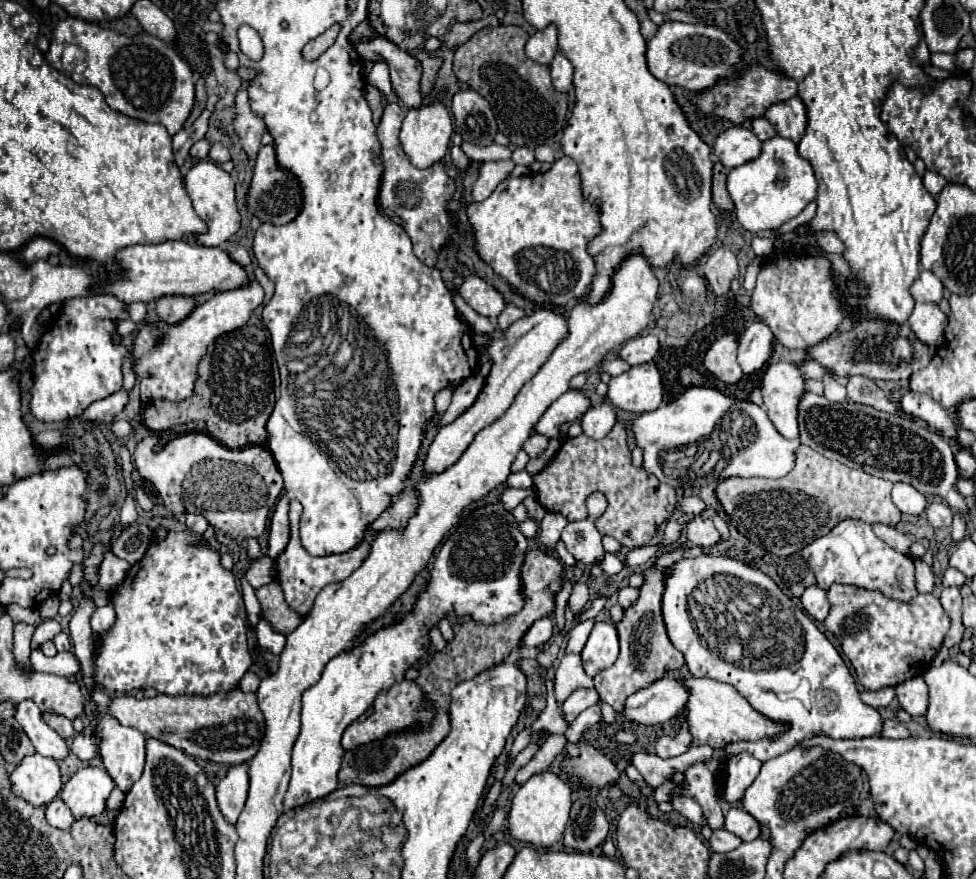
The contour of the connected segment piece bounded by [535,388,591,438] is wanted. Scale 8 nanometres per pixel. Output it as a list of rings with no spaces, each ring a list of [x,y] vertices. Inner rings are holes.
[[[569,388],[561,398],[557,398],[547,412],[541,416],[541,420],[537,422],[535,430],[539,434],[545,434],[549,438],[555,438],[559,434],[559,426],[565,422],[575,422],[577,418],[581,418],[587,410],[591,408],[591,400],[585,392],[581,390],[573,390]]]

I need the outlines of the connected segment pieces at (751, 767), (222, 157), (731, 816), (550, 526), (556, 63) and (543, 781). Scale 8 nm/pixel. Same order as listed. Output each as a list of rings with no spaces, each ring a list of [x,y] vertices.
[[[741,752],[737,756],[731,756],[727,762],[727,782],[725,782],[725,790],[723,790],[723,798],[729,804],[735,804],[743,798],[745,790],[753,784],[753,780],[757,778],[761,770],[761,762],[757,758],[753,758],[747,752]]]
[[[215,142],[213,146],[211,146],[211,152],[209,152],[209,158],[213,160],[213,162],[217,162],[217,164],[221,164],[221,162],[227,162],[227,160],[231,160],[231,156],[229,156],[229,150],[221,144],[221,142]]]
[[[733,806],[725,816],[725,828],[733,834],[737,834],[743,842],[751,842],[761,834],[761,826],[751,814],[747,814],[743,808]]]
[[[547,512],[545,518],[541,520],[541,524],[539,524],[539,538],[549,550],[555,548],[555,542],[559,540],[565,524],[567,524],[567,520],[561,514],[555,514],[555,512]]]
[[[557,52],[549,68],[551,68],[551,80],[553,80],[555,90],[559,90],[559,92],[567,92],[567,90],[571,88],[573,64],[571,64],[561,52]]]
[[[551,772],[535,774],[515,792],[511,800],[511,810],[507,816],[509,836],[513,840],[537,848],[551,848],[555,842],[563,838],[565,824],[569,820],[569,808],[571,808],[571,786]]]

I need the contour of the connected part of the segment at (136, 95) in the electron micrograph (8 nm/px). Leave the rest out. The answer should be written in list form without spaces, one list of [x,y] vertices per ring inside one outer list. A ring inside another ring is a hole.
[[[65,18],[57,24],[53,42],[45,52],[45,60],[59,72],[63,72],[61,54],[69,44],[79,46],[89,58],[87,70],[83,74],[69,74],[73,82],[99,88],[107,104],[125,116],[143,122],[159,122],[169,130],[169,134],[175,134],[183,128],[195,102],[193,72],[187,62],[165,42],[151,34],[127,38],[97,24],[89,24],[77,18]]]

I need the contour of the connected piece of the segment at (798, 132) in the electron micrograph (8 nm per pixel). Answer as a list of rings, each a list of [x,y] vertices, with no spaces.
[[[799,96],[771,104],[765,110],[765,118],[771,122],[771,126],[779,136],[789,138],[795,144],[799,142],[799,138],[803,136],[803,130],[807,128],[807,110]]]

